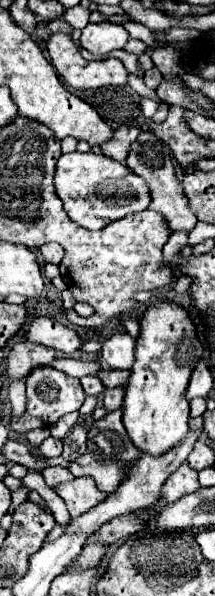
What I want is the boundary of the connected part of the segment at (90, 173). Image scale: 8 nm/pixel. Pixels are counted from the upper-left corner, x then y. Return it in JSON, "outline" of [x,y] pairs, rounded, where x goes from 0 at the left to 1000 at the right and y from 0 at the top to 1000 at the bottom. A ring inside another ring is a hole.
{"outline":[[[433,255],[293,258],[265,268],[247,309],[274,332],[302,339],[321,366],[405,386],[470,386],[507,372],[535,372],[591,359],[684,352],[702,342],[693,312],[656,295],[609,289],[581,275]]]}

